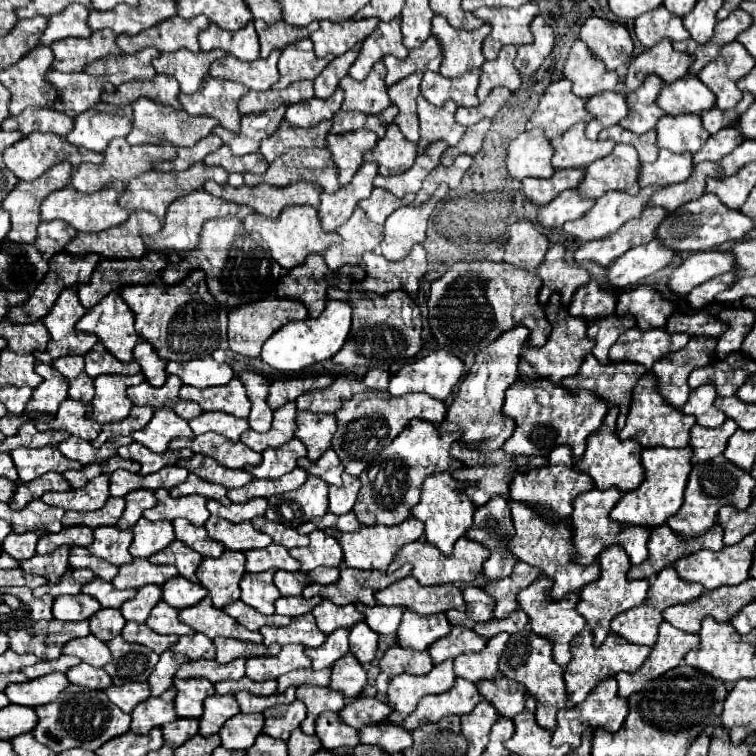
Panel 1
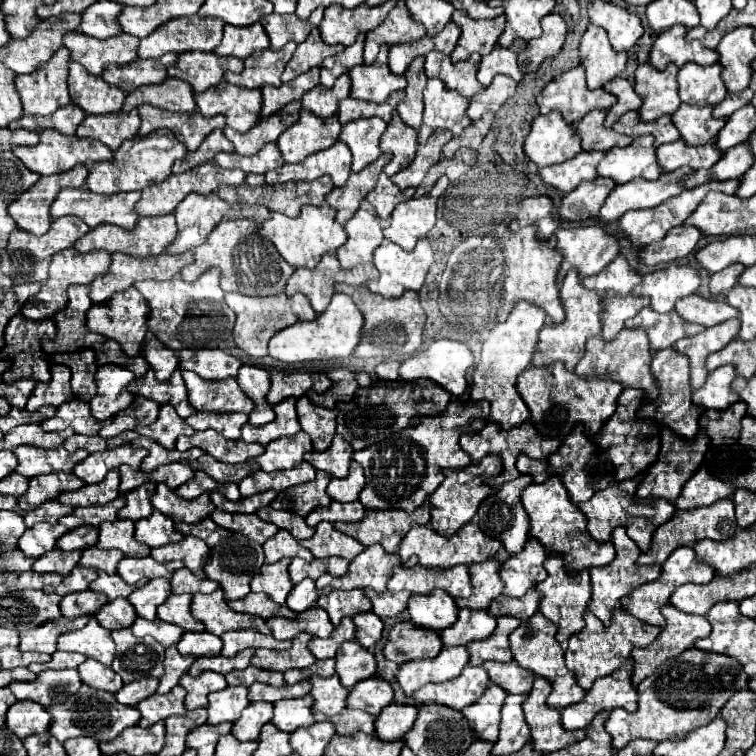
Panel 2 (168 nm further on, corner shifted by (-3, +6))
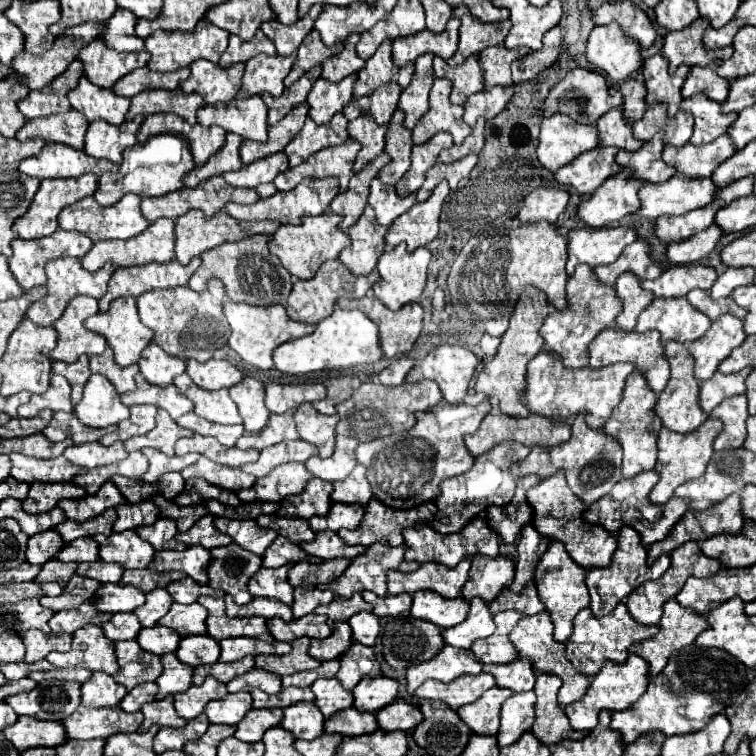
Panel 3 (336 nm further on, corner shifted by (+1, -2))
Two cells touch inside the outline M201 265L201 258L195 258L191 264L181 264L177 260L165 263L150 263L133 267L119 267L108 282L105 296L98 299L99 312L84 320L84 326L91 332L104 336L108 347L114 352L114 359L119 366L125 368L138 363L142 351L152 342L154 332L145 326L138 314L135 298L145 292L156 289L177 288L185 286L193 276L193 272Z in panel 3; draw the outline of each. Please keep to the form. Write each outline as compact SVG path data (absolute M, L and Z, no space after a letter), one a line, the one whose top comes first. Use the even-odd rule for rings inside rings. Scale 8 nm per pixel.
M195 258L186 265L174 259L165 263L116 268L109 279L105 296L98 299L99 310L106 312L111 302L120 297L140 296L156 289L186 287L200 265L201 258Z
M133 297L117 298L111 302L109 310L99 311L84 320L84 326L87 329L104 336L108 347L114 352L115 362L123 368L138 363L142 351L152 342L154 337L153 330L141 322L135 302Z

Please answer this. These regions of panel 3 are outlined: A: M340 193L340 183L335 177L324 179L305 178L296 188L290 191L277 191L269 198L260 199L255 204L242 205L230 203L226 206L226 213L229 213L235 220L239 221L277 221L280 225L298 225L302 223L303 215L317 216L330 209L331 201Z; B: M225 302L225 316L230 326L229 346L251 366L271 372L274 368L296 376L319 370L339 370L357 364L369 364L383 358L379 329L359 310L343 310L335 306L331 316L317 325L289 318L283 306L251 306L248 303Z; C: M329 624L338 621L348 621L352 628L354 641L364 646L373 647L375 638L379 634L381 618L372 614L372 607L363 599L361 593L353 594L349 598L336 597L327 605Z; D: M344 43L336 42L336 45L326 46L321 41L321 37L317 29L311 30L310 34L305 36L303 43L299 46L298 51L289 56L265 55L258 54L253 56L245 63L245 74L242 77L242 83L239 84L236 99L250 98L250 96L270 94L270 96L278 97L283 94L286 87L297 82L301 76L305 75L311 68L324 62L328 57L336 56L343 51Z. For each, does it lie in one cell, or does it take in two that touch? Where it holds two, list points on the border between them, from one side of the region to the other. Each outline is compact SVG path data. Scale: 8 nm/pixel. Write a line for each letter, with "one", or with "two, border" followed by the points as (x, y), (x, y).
A: one
B: two, border (316, 325), (307, 335), (288, 339), (281, 343), (272, 352), (273, 362)
C: two, border (371, 612), (365, 610), (357, 611), (347, 620)
D: two, border (296, 53), (295, 60), (283, 80), (285, 87)

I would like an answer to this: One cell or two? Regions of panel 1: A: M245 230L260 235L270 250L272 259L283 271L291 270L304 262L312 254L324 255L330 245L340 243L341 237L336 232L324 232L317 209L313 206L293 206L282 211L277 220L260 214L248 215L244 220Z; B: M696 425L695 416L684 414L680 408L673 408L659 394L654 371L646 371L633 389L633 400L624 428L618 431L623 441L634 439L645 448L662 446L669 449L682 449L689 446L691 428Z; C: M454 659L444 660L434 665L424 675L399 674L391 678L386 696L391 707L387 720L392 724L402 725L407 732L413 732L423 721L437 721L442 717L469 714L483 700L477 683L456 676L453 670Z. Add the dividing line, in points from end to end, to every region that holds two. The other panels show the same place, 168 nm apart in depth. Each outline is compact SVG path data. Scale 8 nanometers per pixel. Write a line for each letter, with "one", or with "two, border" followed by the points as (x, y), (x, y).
A: one
B: one
C: two, border (456, 676), (454, 683), (446, 691), (425, 695), (402, 721), (402, 724)

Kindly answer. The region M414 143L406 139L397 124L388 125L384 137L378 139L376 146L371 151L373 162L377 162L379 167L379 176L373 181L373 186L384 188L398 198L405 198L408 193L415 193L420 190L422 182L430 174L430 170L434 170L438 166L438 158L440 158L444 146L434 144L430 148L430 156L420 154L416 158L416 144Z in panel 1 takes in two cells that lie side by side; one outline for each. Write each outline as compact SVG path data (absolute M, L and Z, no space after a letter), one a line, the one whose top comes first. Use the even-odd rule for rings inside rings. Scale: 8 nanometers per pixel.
M389 124L384 137L378 139L372 152L373 162L377 162L379 175L395 176L406 172L414 165L416 144L406 139L397 124Z
M434 144L430 148L430 156L420 154L418 158L415 158L414 165L402 174L388 177L377 176L373 181L373 186L384 188L398 198L405 198L408 193L418 192L424 178L430 174L430 170L438 166L438 158L442 150L444 150L442 144Z

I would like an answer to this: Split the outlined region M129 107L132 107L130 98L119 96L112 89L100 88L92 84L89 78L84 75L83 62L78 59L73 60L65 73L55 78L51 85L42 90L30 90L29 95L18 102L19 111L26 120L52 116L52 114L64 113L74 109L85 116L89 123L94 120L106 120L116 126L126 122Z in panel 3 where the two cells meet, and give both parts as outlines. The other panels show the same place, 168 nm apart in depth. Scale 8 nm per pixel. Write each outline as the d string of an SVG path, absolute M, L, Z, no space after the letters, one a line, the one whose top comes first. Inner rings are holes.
M78 59L73 60L65 73L55 78L51 85L42 90L30 90L29 95L18 102L19 111L26 120L68 112L72 109L68 91L74 90L83 76L83 62Z
M85 75L79 79L74 90L68 91L68 99L72 109L85 116L89 123L106 120L120 126L126 122L129 107L132 107L130 98L119 96L112 89L92 84Z

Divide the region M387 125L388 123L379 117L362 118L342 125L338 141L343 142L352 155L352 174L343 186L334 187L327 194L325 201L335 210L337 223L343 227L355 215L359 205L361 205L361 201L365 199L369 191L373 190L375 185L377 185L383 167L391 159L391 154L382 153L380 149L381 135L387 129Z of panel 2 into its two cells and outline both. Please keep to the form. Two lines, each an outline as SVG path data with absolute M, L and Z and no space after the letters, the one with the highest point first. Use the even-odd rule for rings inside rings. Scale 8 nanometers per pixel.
M379 117L362 118L342 125L338 141L343 142L352 155L352 173L360 172L380 157L380 139L387 125Z
M380 154L375 162L371 162L360 172L352 173L343 186L334 187L327 194L325 201L335 210L338 224L344 227L347 221L355 215L361 201L377 185L379 175L389 159L391 159L391 154Z

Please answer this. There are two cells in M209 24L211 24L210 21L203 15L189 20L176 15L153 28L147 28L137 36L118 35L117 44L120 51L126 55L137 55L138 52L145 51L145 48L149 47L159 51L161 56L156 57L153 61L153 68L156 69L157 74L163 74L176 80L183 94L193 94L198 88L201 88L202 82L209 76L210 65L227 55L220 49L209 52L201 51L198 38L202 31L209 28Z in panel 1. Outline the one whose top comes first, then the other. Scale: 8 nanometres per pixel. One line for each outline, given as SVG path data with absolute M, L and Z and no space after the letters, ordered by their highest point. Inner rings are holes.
M176 15L153 28L147 28L137 36L118 35L117 44L126 55L137 55L149 47L160 53L177 52L181 49L198 53L201 51L199 35L209 28L209 24L210 21L203 15L189 20Z
M181 49L177 52L161 53L160 57L154 59L153 68L157 74L176 80L183 94L193 94L209 76L210 65L226 55L227 53L220 49L198 53Z

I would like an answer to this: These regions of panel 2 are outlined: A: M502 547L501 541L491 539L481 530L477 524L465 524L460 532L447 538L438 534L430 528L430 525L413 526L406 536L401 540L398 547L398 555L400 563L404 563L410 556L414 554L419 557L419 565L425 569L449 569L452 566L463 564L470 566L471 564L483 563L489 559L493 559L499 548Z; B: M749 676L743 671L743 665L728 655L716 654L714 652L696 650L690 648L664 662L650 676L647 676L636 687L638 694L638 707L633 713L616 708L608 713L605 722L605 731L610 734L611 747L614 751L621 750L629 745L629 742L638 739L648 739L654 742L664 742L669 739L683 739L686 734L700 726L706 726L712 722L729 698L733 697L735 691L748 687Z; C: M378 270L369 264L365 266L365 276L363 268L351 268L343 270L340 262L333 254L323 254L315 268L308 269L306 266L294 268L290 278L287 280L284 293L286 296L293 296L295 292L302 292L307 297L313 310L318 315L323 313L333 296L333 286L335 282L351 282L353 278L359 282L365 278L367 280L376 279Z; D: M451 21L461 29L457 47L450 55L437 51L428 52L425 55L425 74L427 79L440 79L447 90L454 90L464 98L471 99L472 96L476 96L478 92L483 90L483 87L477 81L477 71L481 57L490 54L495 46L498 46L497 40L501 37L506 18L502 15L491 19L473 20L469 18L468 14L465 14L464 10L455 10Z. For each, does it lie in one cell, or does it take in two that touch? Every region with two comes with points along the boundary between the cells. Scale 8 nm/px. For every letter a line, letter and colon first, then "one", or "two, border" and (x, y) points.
A: one
B: one
C: one
D: two, border (450, 55), (449, 58), (453, 62), (469, 57), (476, 52), (482, 56)

